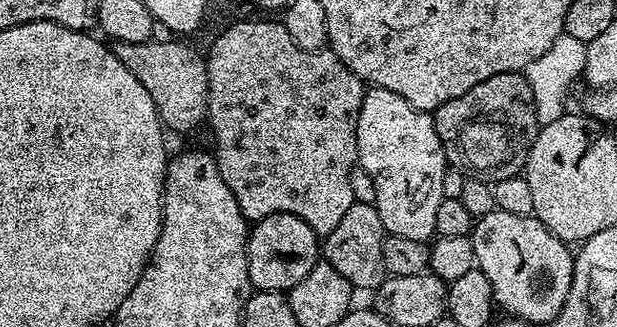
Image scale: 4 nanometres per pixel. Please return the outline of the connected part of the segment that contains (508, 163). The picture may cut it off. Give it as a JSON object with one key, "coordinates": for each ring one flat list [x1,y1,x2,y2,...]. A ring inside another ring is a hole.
{"coordinates":[[520,71,495,73,495,77,487,77,487,81,479,81,463,97,455,97,432,112,435,133,439,133,442,145,445,146,445,158,452,166,465,172,466,176,477,174,481,179,496,181,524,172,525,163,529,160,529,150,537,139,535,97,532,96,531,85]]}

